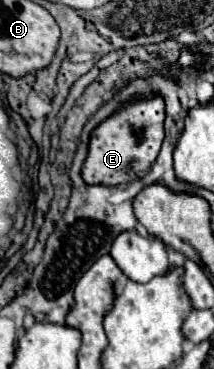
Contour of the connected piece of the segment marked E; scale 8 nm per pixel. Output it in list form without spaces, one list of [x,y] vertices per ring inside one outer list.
[[[161,98],[139,100],[125,104],[111,118],[101,122],[89,142],[89,154],[83,164],[83,180],[87,184],[129,184],[139,178],[139,172],[145,172],[155,162],[159,148],[163,144],[163,120],[165,120],[165,104]]]

